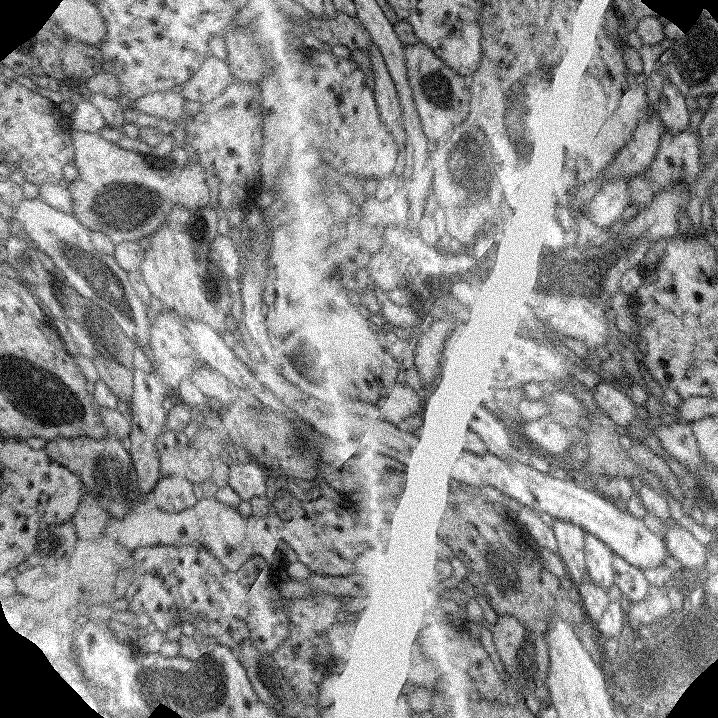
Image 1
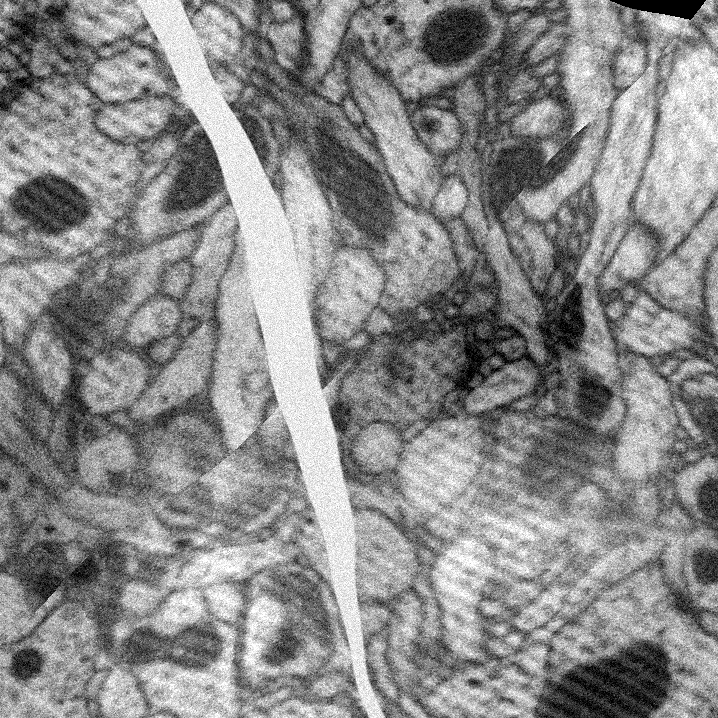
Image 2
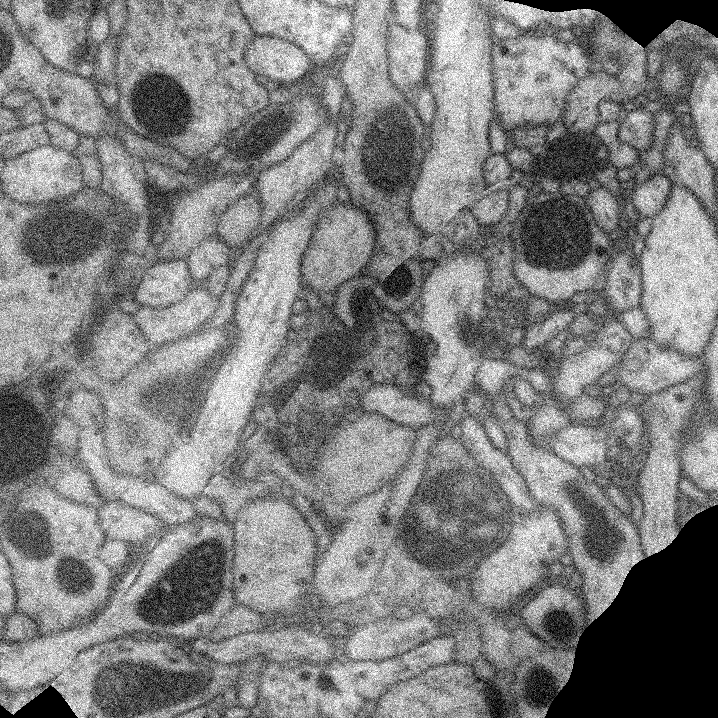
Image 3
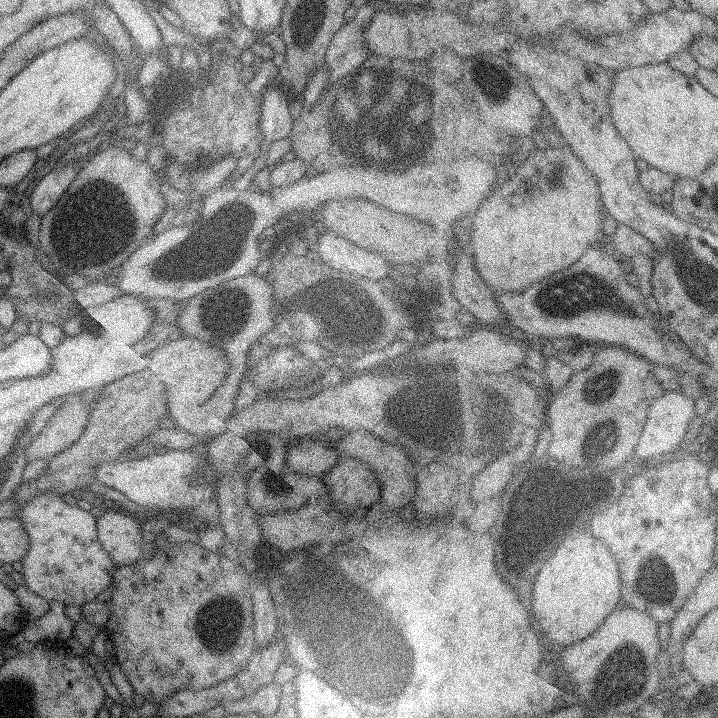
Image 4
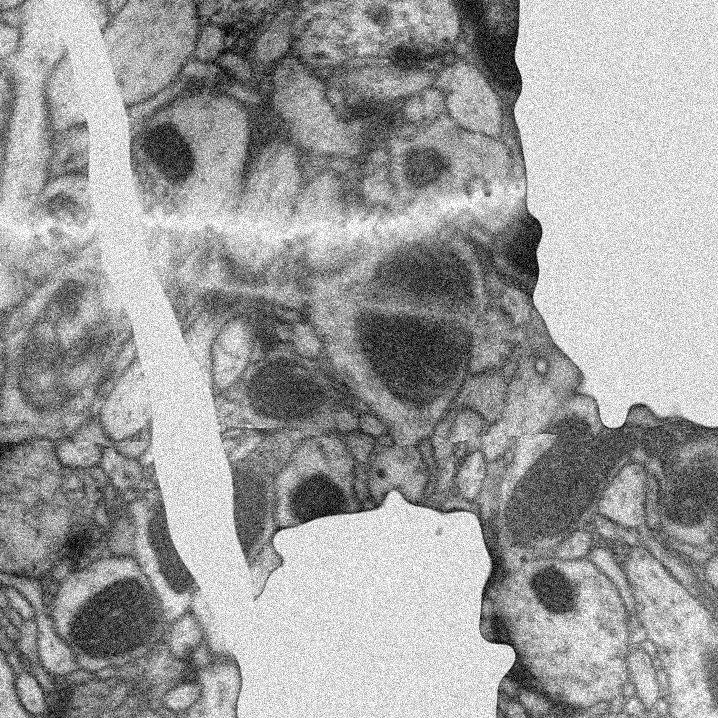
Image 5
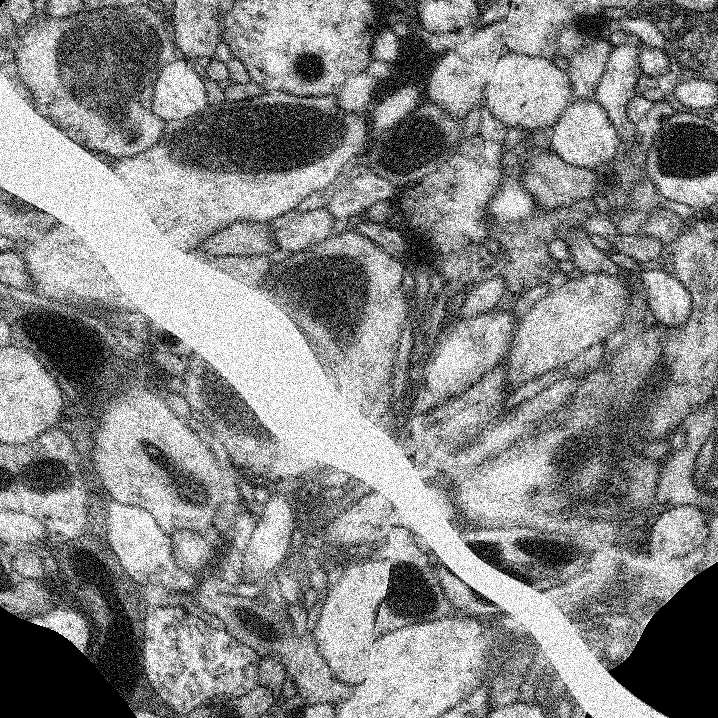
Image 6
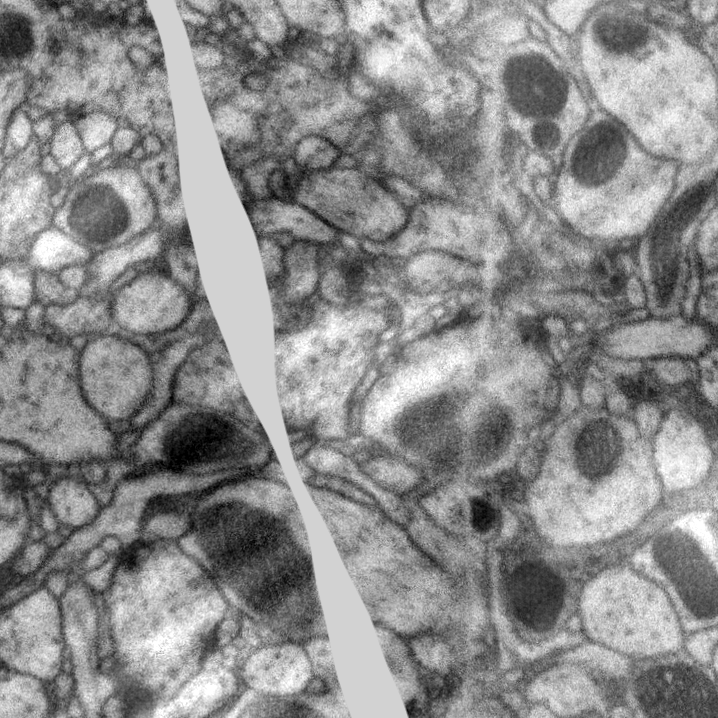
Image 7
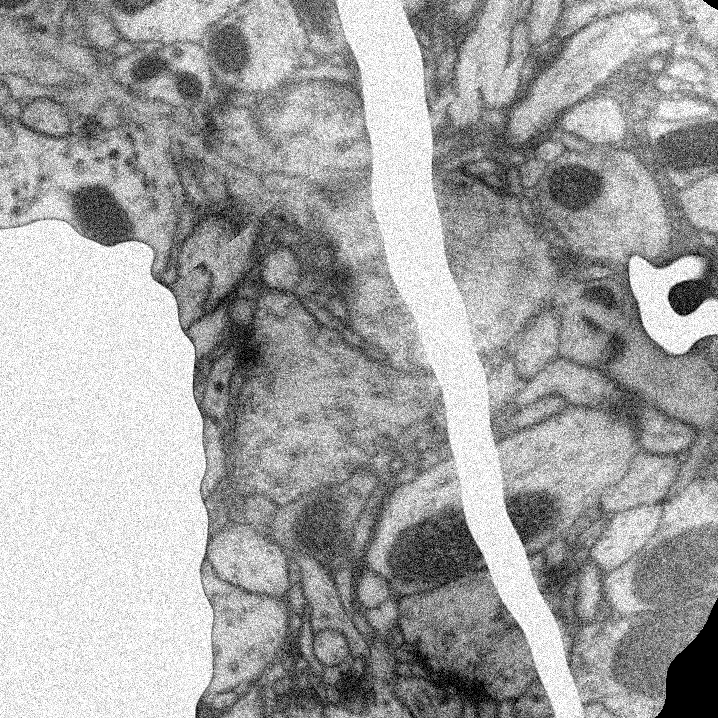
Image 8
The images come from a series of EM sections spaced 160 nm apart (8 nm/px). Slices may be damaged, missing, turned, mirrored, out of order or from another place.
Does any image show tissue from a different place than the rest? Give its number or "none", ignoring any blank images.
1

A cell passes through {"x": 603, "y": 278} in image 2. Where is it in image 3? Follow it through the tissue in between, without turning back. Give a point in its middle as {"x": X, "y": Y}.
{"x": 646, "y": 367}

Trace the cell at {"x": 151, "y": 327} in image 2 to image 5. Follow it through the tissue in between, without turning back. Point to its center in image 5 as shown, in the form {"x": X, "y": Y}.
{"x": 471, "y": 476}

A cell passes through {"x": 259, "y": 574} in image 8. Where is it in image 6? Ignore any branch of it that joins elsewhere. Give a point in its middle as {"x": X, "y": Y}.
{"x": 523, "y": 92}

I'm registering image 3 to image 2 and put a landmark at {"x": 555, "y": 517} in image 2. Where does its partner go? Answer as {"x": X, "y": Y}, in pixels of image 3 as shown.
{"x": 429, "y": 569}

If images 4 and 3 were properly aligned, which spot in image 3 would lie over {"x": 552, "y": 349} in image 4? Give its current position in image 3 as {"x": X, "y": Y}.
{"x": 143, "y": 542}

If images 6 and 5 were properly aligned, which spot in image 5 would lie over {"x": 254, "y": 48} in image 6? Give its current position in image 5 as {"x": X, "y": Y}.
{"x": 598, "y": 587}

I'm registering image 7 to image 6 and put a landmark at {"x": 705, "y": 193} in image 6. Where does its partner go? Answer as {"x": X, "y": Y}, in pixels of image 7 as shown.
{"x": 145, "y": 180}

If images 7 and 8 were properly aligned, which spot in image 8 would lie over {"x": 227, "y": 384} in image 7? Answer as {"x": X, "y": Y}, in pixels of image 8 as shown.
{"x": 295, "y": 444}

